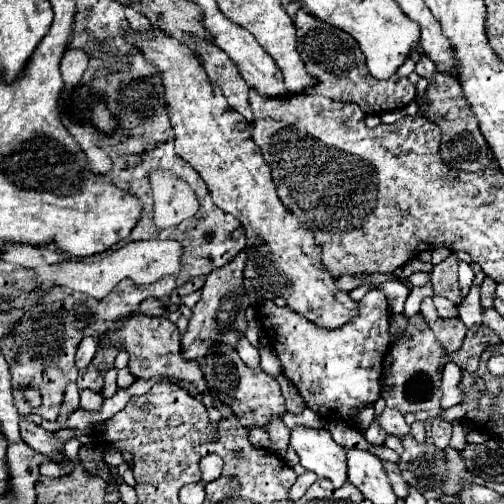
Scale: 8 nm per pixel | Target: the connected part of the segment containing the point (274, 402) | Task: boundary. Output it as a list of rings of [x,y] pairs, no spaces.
[[[222,344],[220,348],[212,348],[212,352],[216,354],[208,356],[208,360],[202,364],[202,374],[206,378],[208,392],[216,402],[230,406],[244,428],[266,428],[272,416],[282,416],[286,412],[284,396],[274,378],[270,378],[260,368],[244,366],[234,348],[224,348]]]

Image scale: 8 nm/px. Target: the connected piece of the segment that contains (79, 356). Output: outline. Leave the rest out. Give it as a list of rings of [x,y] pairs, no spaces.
[[[86,336],[80,342],[75,356],[75,364],[78,369],[83,369],[92,362],[94,354],[96,354],[98,343],[91,336]]]

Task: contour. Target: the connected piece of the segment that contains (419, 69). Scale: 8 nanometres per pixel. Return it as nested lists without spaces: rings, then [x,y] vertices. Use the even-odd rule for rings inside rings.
[[[422,56],[420,62],[416,64],[416,74],[422,76],[422,78],[426,78],[426,80],[432,80],[434,78],[434,68],[436,66],[432,64],[432,60],[428,56]]]

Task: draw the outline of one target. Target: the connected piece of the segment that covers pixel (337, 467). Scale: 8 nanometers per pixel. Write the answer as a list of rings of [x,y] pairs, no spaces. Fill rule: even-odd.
[[[296,428],[290,436],[290,446],[300,456],[300,464],[314,472],[318,478],[326,478],[334,488],[340,488],[346,480],[346,450],[338,446],[328,430]]]

